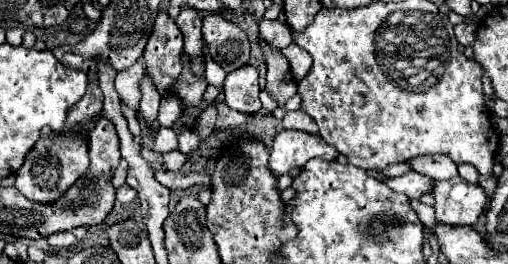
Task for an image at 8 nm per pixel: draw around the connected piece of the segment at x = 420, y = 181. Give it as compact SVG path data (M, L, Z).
M409 172L405 176L387 180L387 186L393 192L407 194L409 198L415 198L415 200L429 194L429 188L433 188L433 184L435 184L435 180L429 180L429 176L421 176L419 172Z

